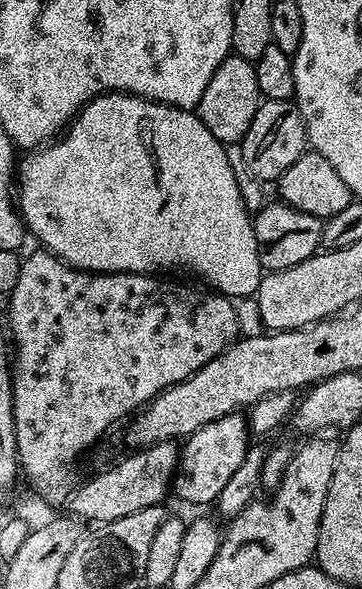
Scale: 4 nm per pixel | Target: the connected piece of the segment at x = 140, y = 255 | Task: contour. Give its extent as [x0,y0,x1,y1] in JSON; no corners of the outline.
[17,92,265,300]

